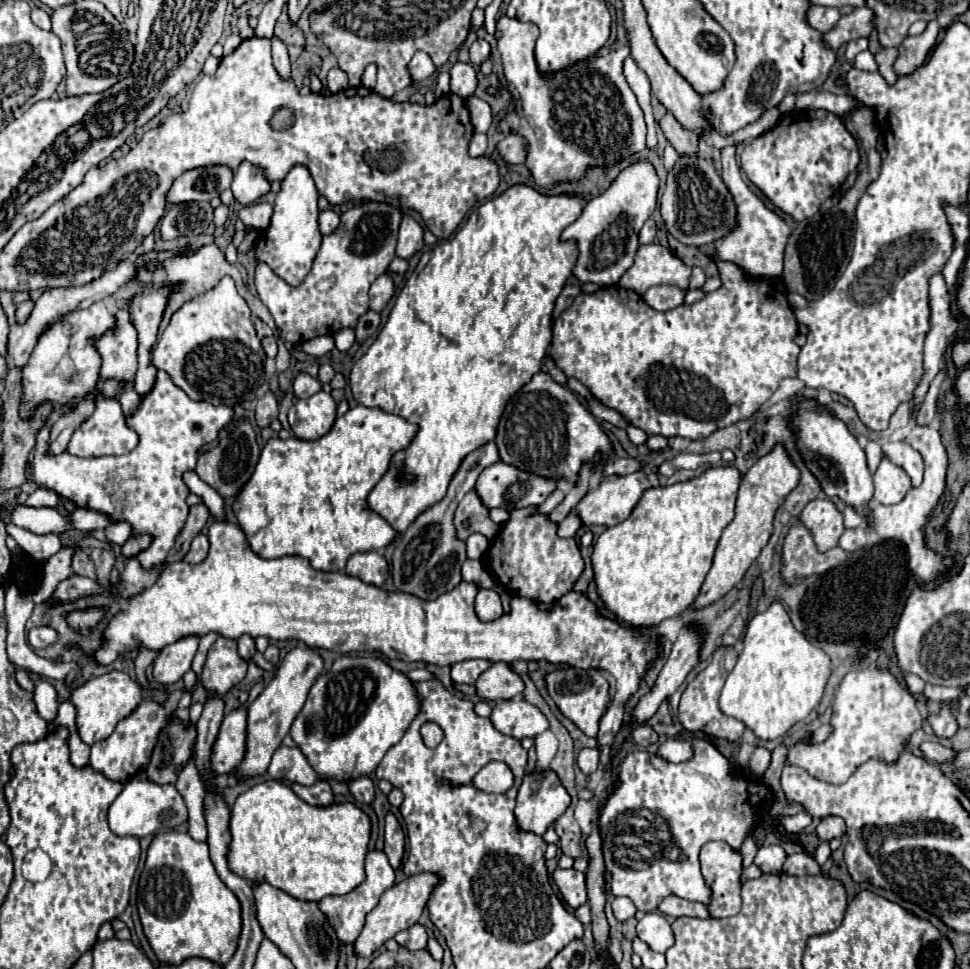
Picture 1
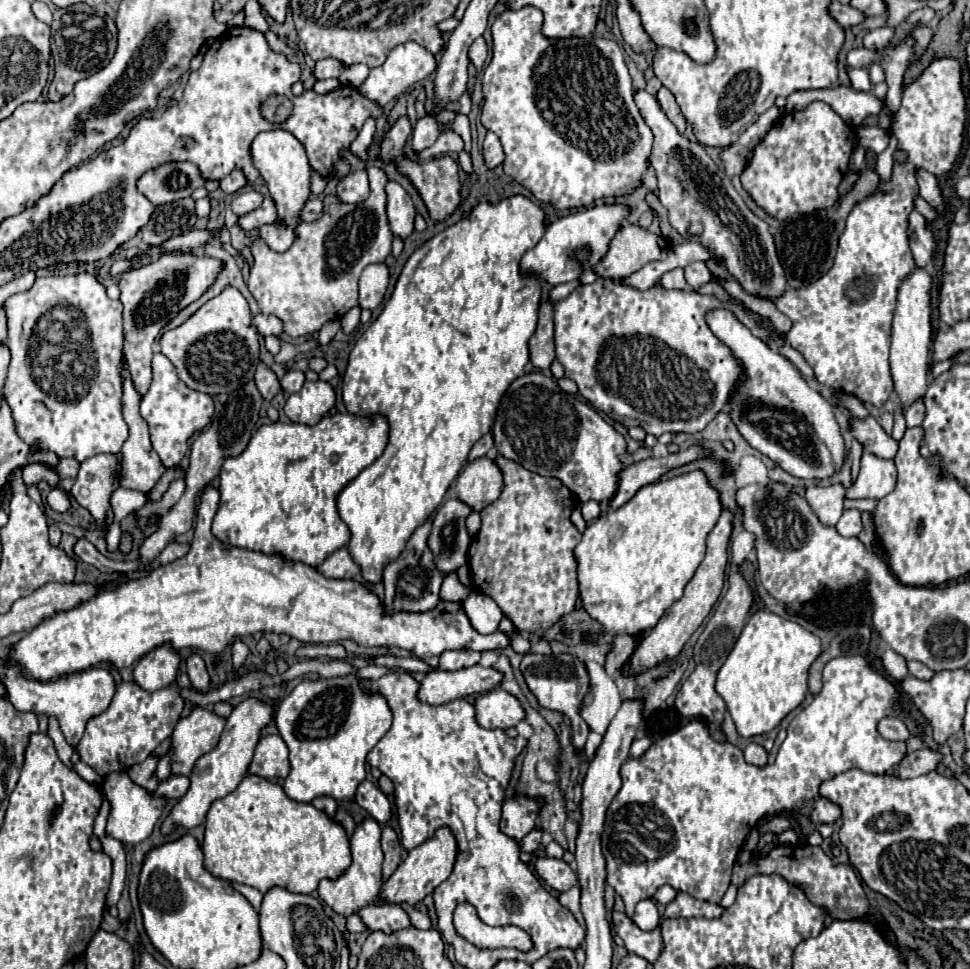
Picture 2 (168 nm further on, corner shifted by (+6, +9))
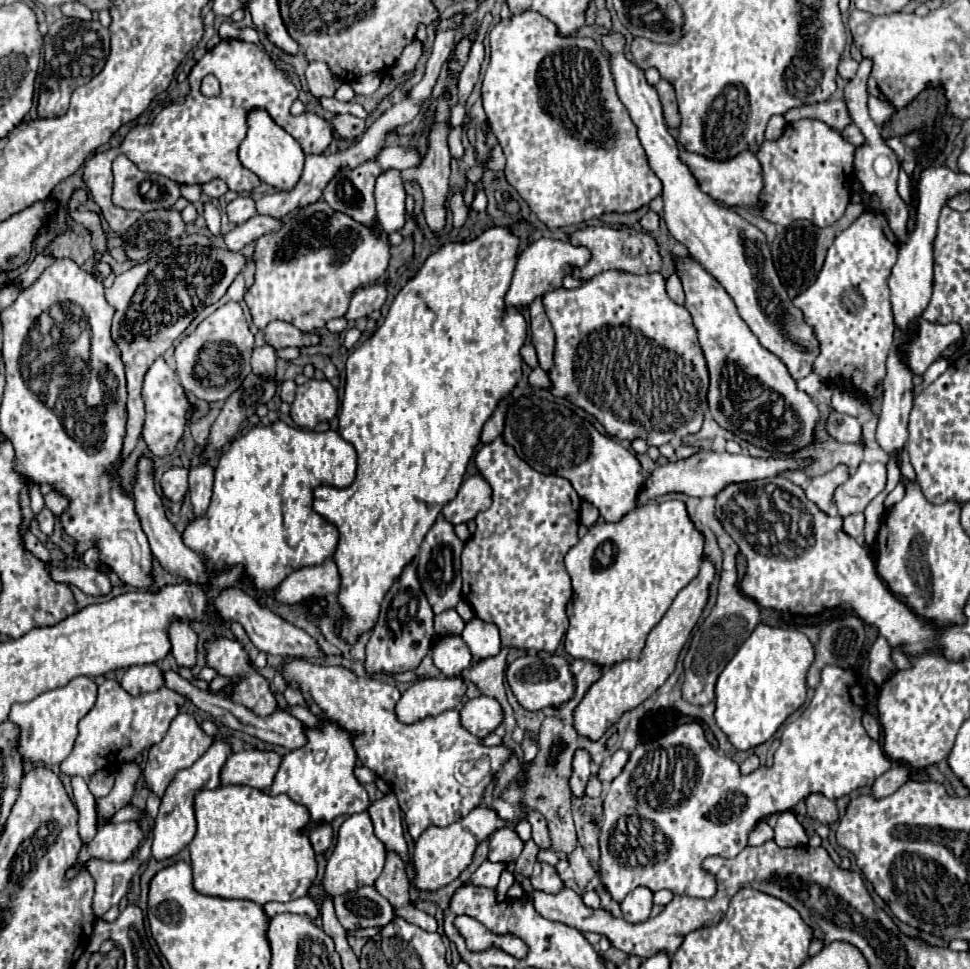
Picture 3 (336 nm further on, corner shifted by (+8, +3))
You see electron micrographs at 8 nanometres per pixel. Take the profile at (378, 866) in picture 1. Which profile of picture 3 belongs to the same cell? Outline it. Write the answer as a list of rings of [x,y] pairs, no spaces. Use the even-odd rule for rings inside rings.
[[[362,812],[362,814],[348,816],[338,830],[336,846],[328,860],[328,870],[324,872],[324,878],[322,878],[324,892],[334,896],[334,894],[346,894],[364,884],[374,884],[376,878],[382,874],[384,858],[386,858],[386,848],[374,836],[374,826],[372,826],[370,814]]]

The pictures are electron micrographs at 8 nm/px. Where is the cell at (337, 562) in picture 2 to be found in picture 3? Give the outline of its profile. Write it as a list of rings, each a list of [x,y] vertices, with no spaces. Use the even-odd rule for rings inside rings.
[[[328,558],[318,566],[302,566],[294,570],[280,586],[274,588],[274,600],[296,606],[308,598],[324,598],[338,592],[338,568]]]

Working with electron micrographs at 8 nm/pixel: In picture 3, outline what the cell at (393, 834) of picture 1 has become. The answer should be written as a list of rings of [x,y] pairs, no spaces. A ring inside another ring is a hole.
[[[388,852],[384,872],[382,872],[380,878],[374,882],[374,888],[376,888],[382,896],[388,898],[388,902],[400,912],[402,918],[406,918],[406,920],[418,924],[420,928],[424,928],[424,930],[428,930],[428,932],[436,932],[436,928],[438,928],[436,920],[434,920],[430,914],[422,912],[422,910],[418,910],[418,908],[414,908],[414,906],[410,904],[410,894],[408,894],[408,890],[410,890],[410,880],[408,880],[408,876],[406,876],[406,866],[404,866],[404,862],[398,858],[398,854]]]

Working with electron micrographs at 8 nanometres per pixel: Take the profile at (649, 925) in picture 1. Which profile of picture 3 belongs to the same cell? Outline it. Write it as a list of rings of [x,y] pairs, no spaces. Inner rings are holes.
[[[638,886],[634,888],[622,902],[620,902],[620,908],[622,908],[622,916],[628,920],[628,922],[644,922],[646,918],[650,918],[650,910],[652,910],[652,892],[644,886]]]

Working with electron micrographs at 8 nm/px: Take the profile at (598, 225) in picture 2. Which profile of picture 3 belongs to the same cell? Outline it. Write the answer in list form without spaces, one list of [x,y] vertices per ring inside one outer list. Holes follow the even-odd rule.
[[[542,238],[534,244],[530,244],[518,258],[518,264],[514,268],[514,276],[512,276],[512,284],[510,290],[504,298],[506,308],[516,308],[516,310],[524,310],[526,306],[532,304],[534,298],[556,290],[562,286],[562,278],[566,274],[570,274],[570,270],[574,266],[584,266],[590,260],[590,250],[582,248],[582,246],[570,246],[568,240],[550,240],[550,238]]]

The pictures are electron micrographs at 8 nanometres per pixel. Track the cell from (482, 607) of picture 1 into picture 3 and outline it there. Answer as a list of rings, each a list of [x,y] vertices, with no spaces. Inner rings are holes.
[[[474,618],[472,622],[466,624],[462,638],[468,644],[472,656],[478,660],[486,660],[500,654],[502,644],[500,644],[498,628],[494,624],[482,622],[480,618]]]

